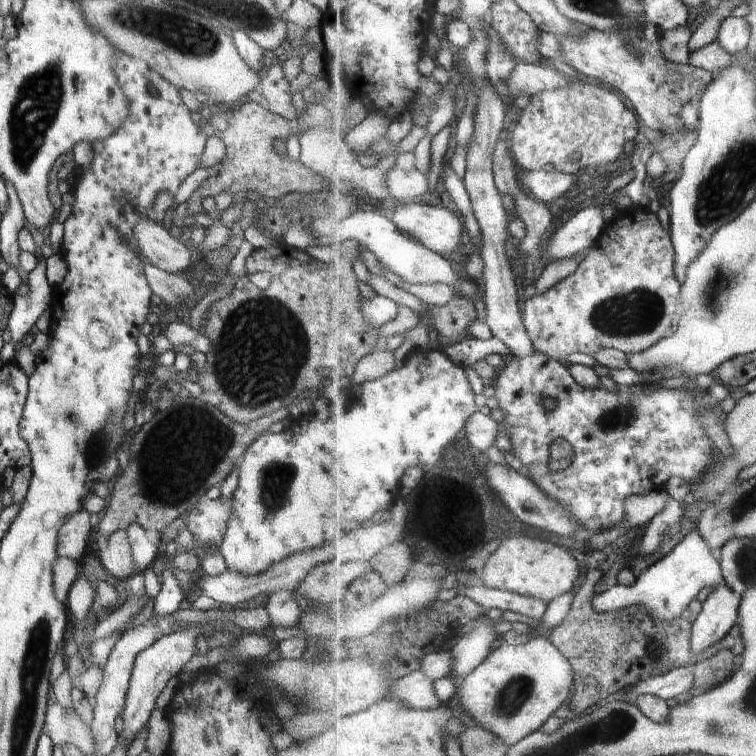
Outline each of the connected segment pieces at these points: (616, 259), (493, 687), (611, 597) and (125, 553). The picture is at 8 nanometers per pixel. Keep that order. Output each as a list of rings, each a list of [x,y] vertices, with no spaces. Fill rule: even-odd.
[[[636,204],[618,210],[614,220],[608,223],[601,240],[586,254],[580,268],[566,280],[547,289],[544,294],[536,293],[523,303],[526,328],[538,352],[556,360],[564,361],[570,354],[596,355],[602,349],[615,347],[621,351],[641,353],[677,327],[681,311],[682,283],[677,277],[677,250],[673,235],[660,222],[658,214]]]
[[[570,590],[570,594],[555,598],[548,607],[547,621],[538,628],[538,636],[532,638],[526,644],[513,646],[506,643],[503,646],[496,647],[492,654],[486,659],[478,670],[474,670],[468,678],[465,678],[462,684],[457,688],[457,694],[460,697],[460,705],[464,711],[485,726],[490,732],[502,738],[508,746],[513,747],[518,742],[529,737],[530,734],[540,731],[542,726],[573,694],[573,688],[576,685],[575,670],[569,658],[554,644],[552,634],[566,617],[572,612],[572,607],[577,594]]]
[[[697,527],[682,539],[668,555],[643,571],[634,586],[617,584],[606,592],[598,594],[593,603],[594,608],[602,613],[607,610],[613,611],[632,606],[646,606],[654,618],[670,622],[670,620],[680,618],[680,615],[690,608],[692,602],[698,598],[698,594],[706,586],[715,588],[722,584],[726,584],[726,580],[719,554]]]
[[[120,530],[114,532],[110,538],[101,540],[99,550],[101,552],[98,557],[105,570],[118,576],[118,578],[122,578],[125,584],[129,577],[135,573],[127,532]]]

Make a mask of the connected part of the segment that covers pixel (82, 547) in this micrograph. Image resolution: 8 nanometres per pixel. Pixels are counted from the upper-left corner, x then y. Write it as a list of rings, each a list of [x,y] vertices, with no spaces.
[[[79,510],[72,514],[58,531],[58,557],[68,557],[77,563],[80,558],[85,558],[86,544],[90,537],[92,526],[90,525],[90,513],[86,510]]]

